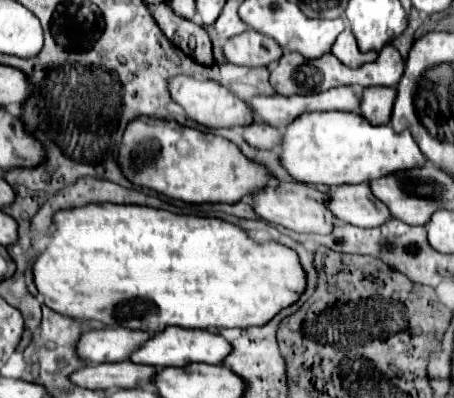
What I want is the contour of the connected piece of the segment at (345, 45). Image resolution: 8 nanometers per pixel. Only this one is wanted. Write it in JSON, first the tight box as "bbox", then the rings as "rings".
{"bbox":[332,30,378,68],"rings":[[[344,30],[344,32],[336,38],[336,42],[334,42],[334,46],[332,46],[332,54],[334,54],[342,64],[346,64],[348,68],[358,68],[358,66],[362,66],[362,64],[366,64],[366,62],[374,62],[376,56],[378,56],[376,50],[372,50],[372,52],[360,52],[358,46],[356,46],[354,34],[352,34],[350,30]]]}

